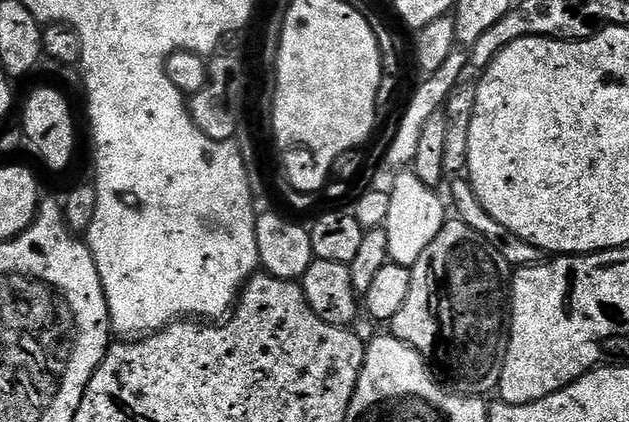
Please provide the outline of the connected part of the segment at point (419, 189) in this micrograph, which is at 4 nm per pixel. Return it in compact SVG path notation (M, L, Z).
M399 170L394 176L395 181L389 185L389 218L385 225L389 238L389 261L412 269L421 254L425 254L425 246L441 234L449 212L443 209L443 200L438 196L440 193L425 186L414 170Z

